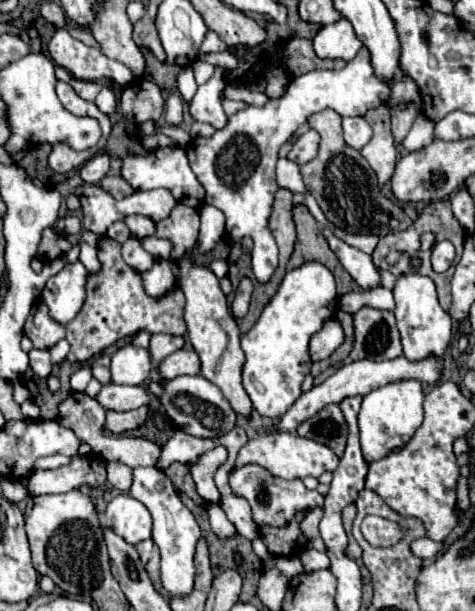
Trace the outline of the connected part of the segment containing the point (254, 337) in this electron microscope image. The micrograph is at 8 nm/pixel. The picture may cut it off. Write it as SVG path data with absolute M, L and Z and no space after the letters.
M308 261L302 267L286 273L278 293L264 307L256 325L242 335L242 349L246 353L242 381L254 409L262 417L280 419L302 395L302 381L312 365L308 343L312 335L336 315L336 299L336 283L330 269L318 261Z

